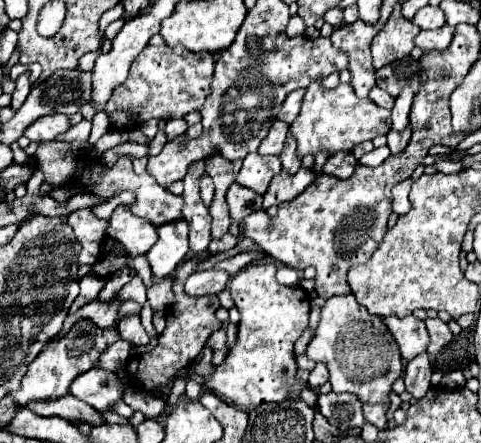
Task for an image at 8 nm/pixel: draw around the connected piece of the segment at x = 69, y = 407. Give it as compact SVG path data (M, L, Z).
M71 393L57 401L51 401L49 407L47 403L29 403L29 409L35 411L37 415L59 415L69 421L87 421L89 425L97 425L97 427L105 425L105 419L101 417L99 411L95 411L87 403L81 403Z

